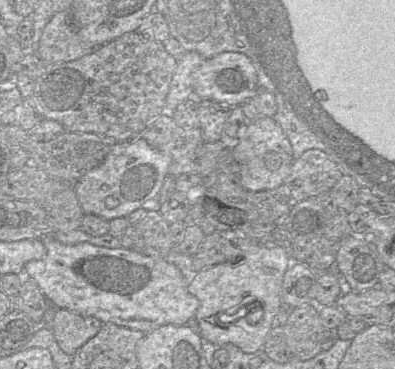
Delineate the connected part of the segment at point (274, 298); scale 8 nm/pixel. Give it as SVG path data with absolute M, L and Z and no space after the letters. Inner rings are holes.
M257 244L242 258L205 268L198 272L187 286L188 292L199 301L193 320L204 342L222 347L233 344L245 353L255 353L263 346L266 337L276 325L277 314L282 304L281 288L284 274L292 263L288 251L278 245ZM257 300L261 304L263 315L260 321L251 323L247 315L225 325L220 322L220 315L241 303Z

